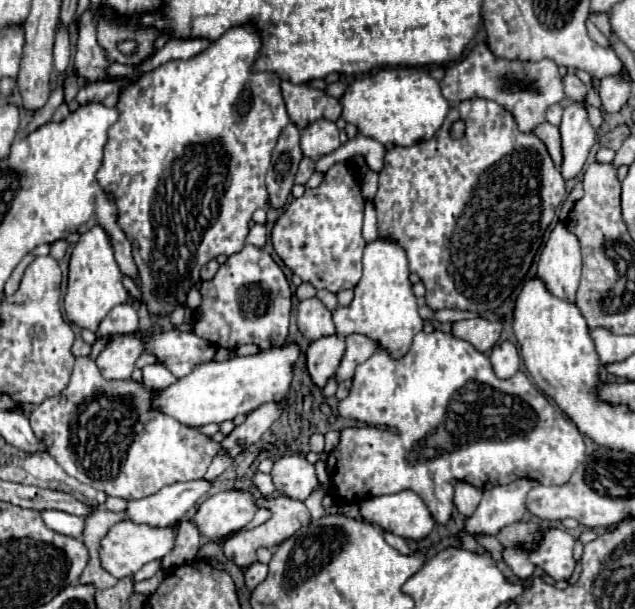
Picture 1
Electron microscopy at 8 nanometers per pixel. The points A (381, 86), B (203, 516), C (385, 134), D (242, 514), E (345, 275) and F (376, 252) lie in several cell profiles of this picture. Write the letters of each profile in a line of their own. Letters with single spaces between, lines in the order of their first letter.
A C
B D
E
F

